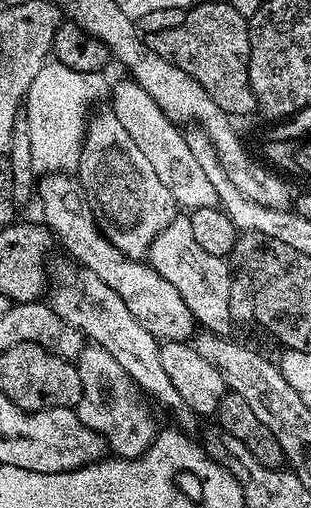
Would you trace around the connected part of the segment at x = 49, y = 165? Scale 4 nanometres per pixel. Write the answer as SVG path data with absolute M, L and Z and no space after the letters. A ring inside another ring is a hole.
M56 60L47 61L46 65L40 68L40 72L36 72L36 80L32 80L32 88L28 88L26 93L26 101L24 103L24 117L28 124L28 136L30 137L30 143L32 144L32 164L35 171L38 172L74 172L77 171L78 161L82 155L82 139L86 137L86 127L88 125L88 119L91 117L92 109L90 105L97 100L98 97L105 95L108 90L108 82L106 86L107 75L102 72L76 72L72 68L68 68L64 64L60 64Z

